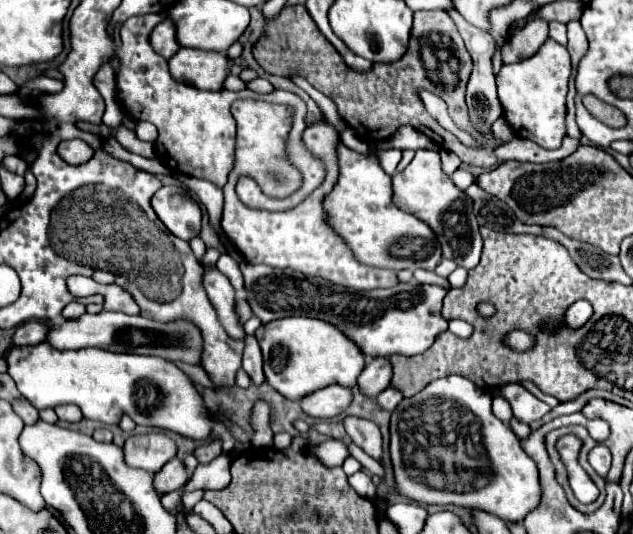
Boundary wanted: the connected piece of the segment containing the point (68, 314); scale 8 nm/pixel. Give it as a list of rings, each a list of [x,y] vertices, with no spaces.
[[[72,301],[72,303],[68,303],[68,305],[64,307],[62,317],[64,317],[64,319],[76,319],[76,317],[80,317],[80,315],[84,315],[84,313],[86,313],[86,307],[84,307],[82,303],[78,303],[78,301]]]

